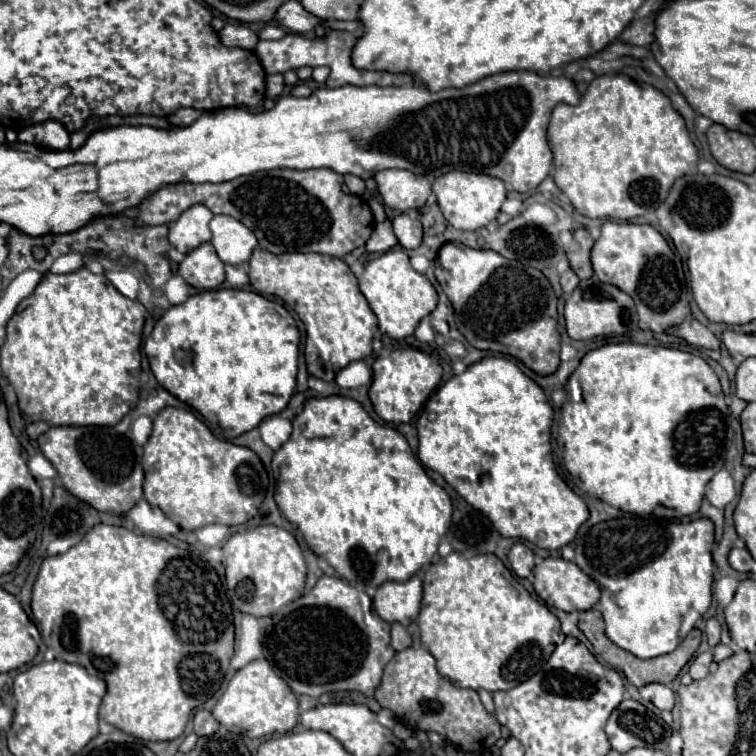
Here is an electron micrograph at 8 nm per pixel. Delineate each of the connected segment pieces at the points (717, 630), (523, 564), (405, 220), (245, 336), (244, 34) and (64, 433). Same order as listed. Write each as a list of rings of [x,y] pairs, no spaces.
[[[715,617],[707,619],[707,639],[709,639],[709,645],[715,647],[719,643],[719,637],[721,637],[721,625]]]
[[[515,543],[509,551],[509,563],[517,577],[529,577],[533,571],[533,551],[523,543]]]
[[[397,215],[393,219],[393,231],[399,239],[399,243],[405,247],[405,249],[417,249],[421,245],[421,239],[423,239],[423,229],[421,229],[421,223],[417,219],[411,219],[409,215]]]
[[[213,289],[191,295],[185,303],[173,305],[155,323],[143,349],[159,385],[199,412],[207,425],[225,439],[243,435],[255,429],[265,417],[281,413],[295,393],[299,357],[297,323],[283,305],[253,291]]]
[[[227,23],[221,31],[219,31],[219,39],[221,43],[225,43],[225,47],[241,47],[241,49],[255,49],[257,43],[257,35],[245,27],[245,25],[231,25]]]
[[[49,427],[43,435],[37,437],[39,449],[47,457],[47,461],[57,469],[65,489],[73,493],[77,499],[89,503],[99,511],[109,511],[123,515],[127,513],[141,497],[143,497],[143,469],[135,459],[133,445],[125,435],[119,435],[111,427]]]

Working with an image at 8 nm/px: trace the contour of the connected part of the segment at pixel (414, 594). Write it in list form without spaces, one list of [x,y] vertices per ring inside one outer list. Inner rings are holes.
[[[415,575],[403,583],[383,583],[377,587],[377,593],[372,598],[373,607],[381,619],[387,623],[409,625],[417,619],[419,607],[423,599],[423,583]]]

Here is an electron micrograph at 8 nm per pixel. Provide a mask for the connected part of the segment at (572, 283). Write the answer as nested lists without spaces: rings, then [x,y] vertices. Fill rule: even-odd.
[[[571,269],[561,275],[561,287],[563,287],[563,291],[565,291],[567,295],[577,287],[577,283],[579,283],[579,277],[577,277]]]

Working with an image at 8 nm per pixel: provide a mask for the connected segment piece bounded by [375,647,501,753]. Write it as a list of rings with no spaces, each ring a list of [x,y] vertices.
[[[407,647],[399,651],[387,663],[383,681],[375,691],[375,699],[383,709],[391,709],[405,727],[413,731],[435,731],[463,751],[485,753],[501,737],[501,725],[485,711],[477,691],[455,687],[449,679],[441,677],[433,655],[425,649]]]

